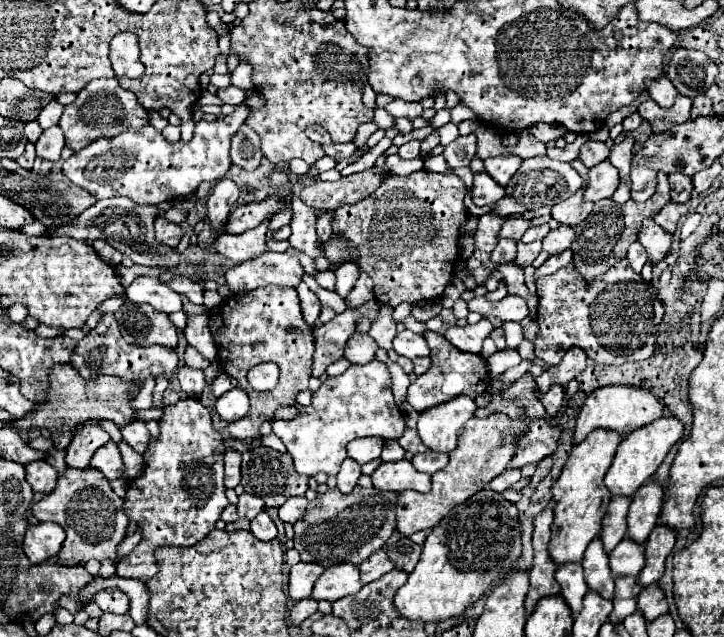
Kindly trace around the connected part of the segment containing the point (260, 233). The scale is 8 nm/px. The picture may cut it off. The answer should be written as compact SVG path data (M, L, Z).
M265 219L261 223L261 227L255 227L243 235L231 235L231 233L221 233L217 237L213 237L205 249L211 249L211 251L217 251L237 263L245 261L245 259L251 259L251 257L257 257L261 253L265 253L265 233L267 233L267 227L269 227L269 221L271 219Z

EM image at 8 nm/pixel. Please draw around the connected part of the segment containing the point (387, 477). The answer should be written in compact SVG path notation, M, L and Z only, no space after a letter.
M409 459L401 461L391 461L391 463L381 463L375 473L371 475L373 487L375 489L389 489L389 491L429 491L431 487L431 477L427 473L417 471Z

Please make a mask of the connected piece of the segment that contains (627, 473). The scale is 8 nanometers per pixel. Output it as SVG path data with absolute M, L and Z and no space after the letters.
M661 417L633 433L629 433L617 447L617 455L605 475L605 487L611 491L611 495L625 495L631 497L641 485L649 481L649 477L655 473L655 469L661 465L665 455L669 453L671 445L677 443L683 435L683 425L675 417Z

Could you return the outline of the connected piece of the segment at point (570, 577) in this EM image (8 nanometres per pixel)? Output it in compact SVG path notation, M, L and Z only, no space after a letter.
M567 563L567 565L559 565L555 579L561 585L561 595L567 601L569 609L573 611L573 615L577 615L581 611L581 603L585 593L589 591L585 579L583 579L583 571L581 571L581 563Z

